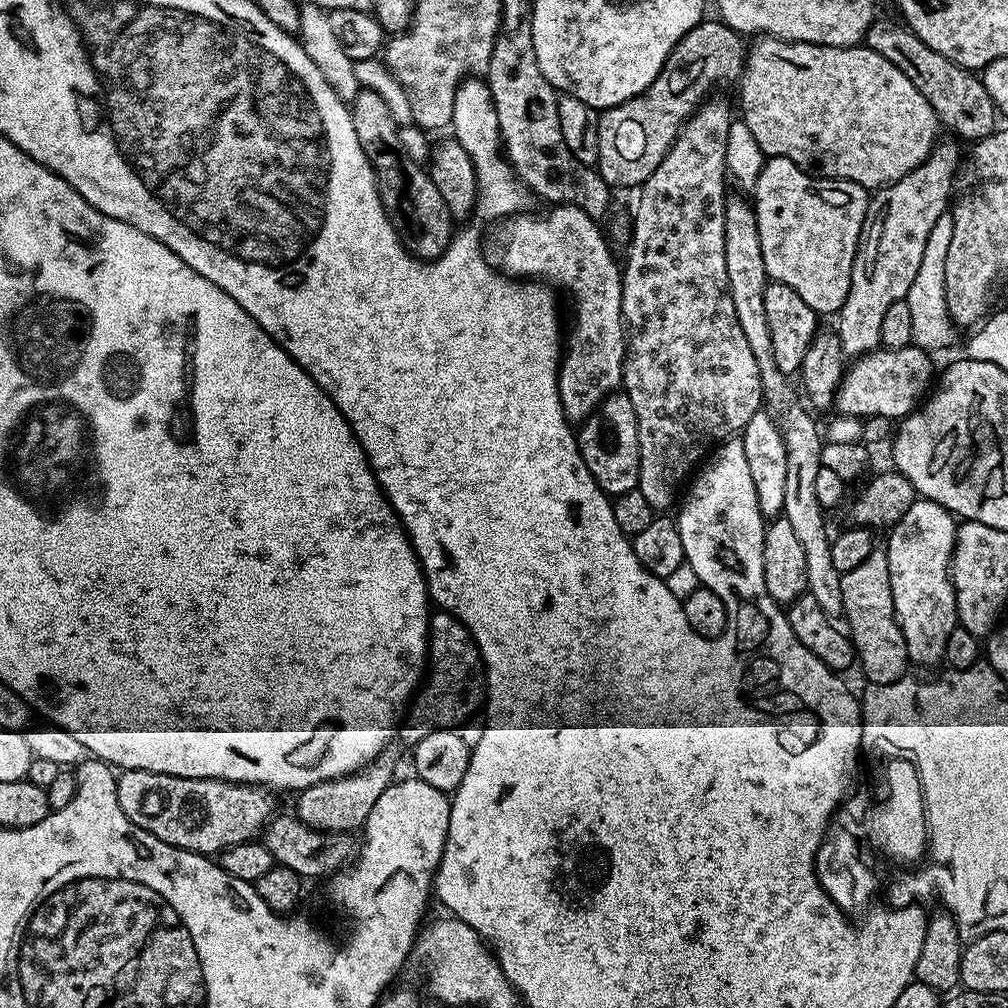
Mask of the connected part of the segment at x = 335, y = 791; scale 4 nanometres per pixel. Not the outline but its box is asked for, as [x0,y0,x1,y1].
[295,751,396,830]

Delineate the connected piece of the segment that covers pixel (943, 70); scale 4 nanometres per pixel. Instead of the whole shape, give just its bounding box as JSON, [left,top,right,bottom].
[867,19,998,142]

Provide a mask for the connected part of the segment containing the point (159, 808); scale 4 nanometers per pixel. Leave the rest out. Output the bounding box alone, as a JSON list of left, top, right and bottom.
[116,768,274,857]

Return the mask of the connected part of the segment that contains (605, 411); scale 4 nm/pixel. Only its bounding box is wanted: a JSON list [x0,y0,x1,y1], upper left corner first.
[578,390,640,498]

